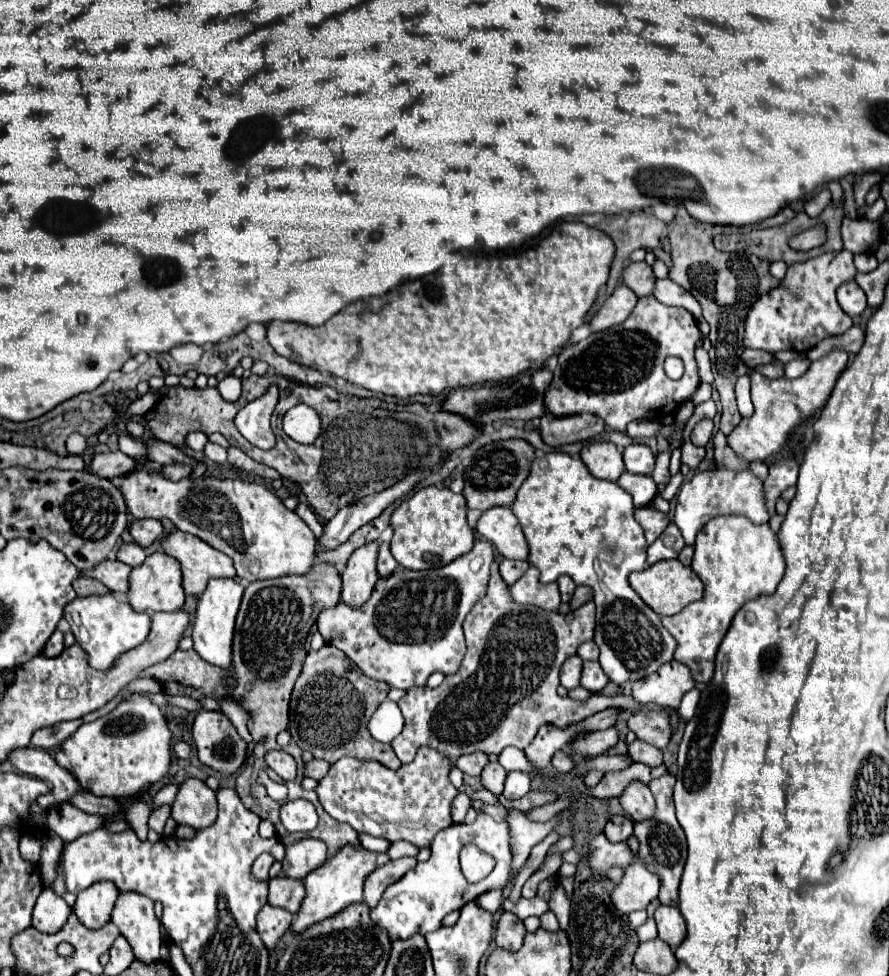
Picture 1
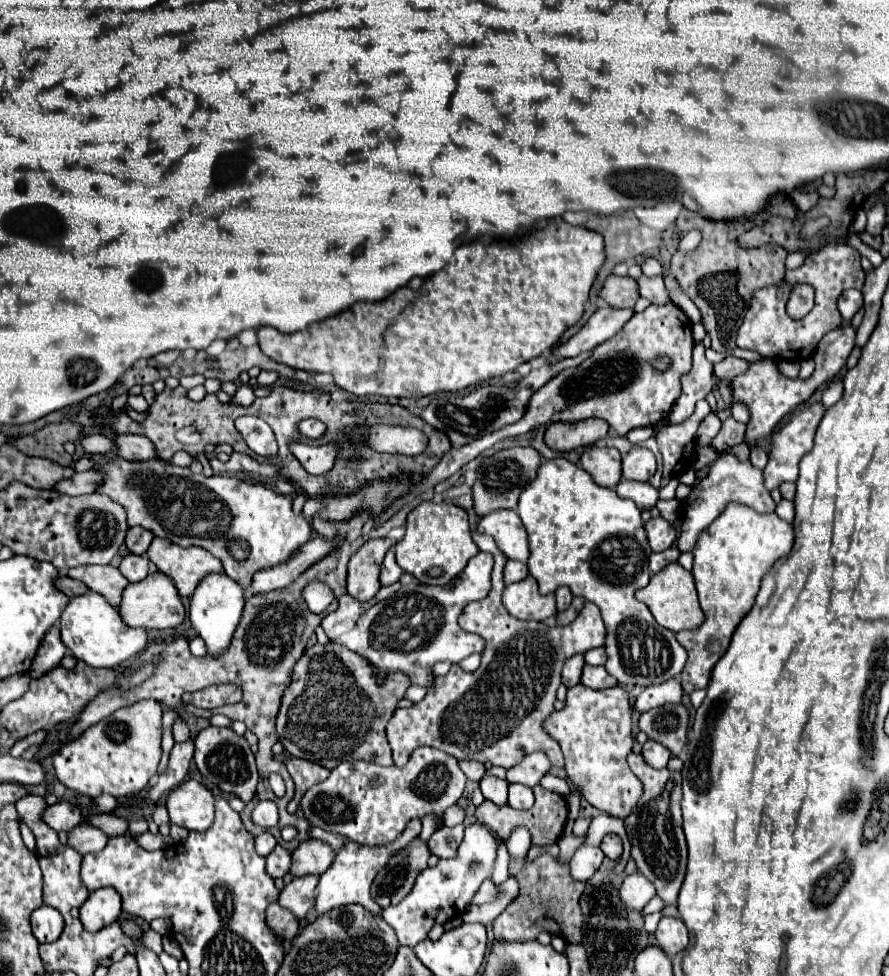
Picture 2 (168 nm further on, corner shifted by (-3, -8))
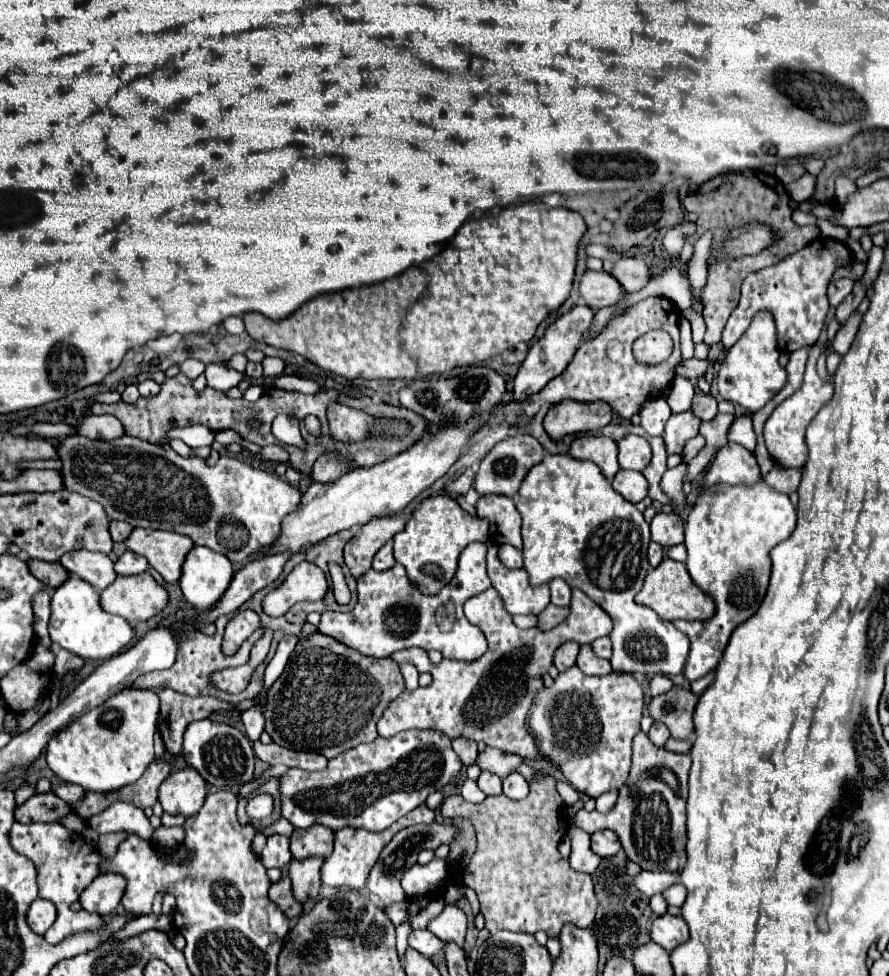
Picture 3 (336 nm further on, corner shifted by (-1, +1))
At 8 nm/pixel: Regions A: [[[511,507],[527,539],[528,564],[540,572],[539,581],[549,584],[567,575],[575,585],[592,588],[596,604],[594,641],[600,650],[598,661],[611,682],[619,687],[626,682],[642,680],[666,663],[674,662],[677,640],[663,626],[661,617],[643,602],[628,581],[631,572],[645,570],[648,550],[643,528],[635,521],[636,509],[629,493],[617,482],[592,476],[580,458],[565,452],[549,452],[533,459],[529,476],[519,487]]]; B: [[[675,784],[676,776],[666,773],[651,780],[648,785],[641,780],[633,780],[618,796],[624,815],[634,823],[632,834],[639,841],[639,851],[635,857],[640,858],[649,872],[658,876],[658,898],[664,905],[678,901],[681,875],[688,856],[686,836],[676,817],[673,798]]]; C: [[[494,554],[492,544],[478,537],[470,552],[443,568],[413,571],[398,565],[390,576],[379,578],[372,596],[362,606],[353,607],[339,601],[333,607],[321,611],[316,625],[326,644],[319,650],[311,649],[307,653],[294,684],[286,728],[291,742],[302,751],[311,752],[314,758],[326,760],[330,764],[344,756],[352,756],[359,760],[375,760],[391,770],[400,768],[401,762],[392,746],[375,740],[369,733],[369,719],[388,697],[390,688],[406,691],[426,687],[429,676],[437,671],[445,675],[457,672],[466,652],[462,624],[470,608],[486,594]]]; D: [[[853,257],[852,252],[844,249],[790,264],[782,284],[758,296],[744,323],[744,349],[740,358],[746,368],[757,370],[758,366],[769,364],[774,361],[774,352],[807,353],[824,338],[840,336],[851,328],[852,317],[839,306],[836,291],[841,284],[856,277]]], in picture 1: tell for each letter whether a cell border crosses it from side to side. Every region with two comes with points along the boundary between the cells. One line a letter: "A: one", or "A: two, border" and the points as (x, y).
A: one
B: two, border (648, 785), (653, 796), (653, 813), (645, 819), (633, 822)
C: two, border (326, 643), (335, 645), (366, 675), (374, 679), (383, 680), (390, 687)
D: two, border (744, 348), (765, 349), (771, 353)

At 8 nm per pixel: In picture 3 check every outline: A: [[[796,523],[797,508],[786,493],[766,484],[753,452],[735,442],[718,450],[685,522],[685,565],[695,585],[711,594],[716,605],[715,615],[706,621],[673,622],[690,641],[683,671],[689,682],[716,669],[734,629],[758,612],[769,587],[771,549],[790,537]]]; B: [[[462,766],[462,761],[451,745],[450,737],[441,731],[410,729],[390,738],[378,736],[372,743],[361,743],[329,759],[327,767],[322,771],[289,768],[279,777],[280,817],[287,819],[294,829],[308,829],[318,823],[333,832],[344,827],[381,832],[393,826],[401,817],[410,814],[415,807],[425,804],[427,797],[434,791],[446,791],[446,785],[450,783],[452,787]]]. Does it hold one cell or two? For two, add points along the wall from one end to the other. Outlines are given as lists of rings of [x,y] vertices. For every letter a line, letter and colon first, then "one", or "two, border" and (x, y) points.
A: two, border (761, 476), (751, 484), (719, 482), (703, 488)
B: one

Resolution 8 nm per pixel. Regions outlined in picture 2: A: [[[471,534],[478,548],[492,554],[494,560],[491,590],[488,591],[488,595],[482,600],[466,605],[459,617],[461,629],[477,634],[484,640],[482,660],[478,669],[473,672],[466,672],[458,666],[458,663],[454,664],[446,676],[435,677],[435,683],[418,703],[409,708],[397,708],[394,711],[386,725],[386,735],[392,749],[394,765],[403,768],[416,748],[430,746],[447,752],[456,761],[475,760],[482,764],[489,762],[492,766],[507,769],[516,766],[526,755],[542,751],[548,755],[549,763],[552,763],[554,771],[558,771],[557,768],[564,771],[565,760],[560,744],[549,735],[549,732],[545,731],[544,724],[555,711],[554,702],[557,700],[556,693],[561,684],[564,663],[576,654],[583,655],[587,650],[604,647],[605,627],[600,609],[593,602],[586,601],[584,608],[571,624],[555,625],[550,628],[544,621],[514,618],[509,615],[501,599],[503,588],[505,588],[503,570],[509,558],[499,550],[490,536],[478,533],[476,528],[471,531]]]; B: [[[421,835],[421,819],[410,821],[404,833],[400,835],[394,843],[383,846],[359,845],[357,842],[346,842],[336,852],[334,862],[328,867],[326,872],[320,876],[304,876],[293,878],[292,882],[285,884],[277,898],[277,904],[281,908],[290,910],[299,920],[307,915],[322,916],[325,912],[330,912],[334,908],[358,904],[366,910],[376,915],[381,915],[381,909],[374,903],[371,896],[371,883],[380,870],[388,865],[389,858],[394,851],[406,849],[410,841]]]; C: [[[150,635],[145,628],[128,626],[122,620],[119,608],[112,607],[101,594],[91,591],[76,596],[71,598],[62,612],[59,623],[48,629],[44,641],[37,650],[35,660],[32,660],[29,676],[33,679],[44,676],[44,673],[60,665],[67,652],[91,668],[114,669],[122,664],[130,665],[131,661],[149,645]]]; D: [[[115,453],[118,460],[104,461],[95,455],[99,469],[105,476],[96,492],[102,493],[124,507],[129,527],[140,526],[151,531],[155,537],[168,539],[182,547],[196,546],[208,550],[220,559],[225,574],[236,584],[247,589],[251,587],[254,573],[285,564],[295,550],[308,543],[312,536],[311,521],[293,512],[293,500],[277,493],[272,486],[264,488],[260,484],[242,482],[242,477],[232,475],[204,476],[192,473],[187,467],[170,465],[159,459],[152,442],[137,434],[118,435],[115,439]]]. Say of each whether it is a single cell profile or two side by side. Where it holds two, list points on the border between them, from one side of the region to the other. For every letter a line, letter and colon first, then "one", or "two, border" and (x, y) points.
A: one
B: two, border (319, 876), (316, 895), (312, 913)
C: two, border (58, 624), (60, 638), (68, 651)
D: two, border (119, 458), (122, 457), (128, 460), (158, 459)

